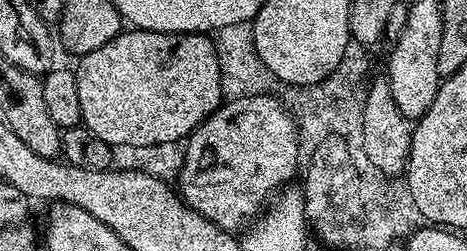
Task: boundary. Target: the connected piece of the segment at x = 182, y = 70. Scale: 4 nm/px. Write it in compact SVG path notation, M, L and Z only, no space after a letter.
M122 30L107 42L107 46L99 46L99 50L91 50L91 54L80 57L75 71L79 82L81 124L91 130L95 138L103 138L103 142L111 145L155 146L185 140L223 103L216 48L208 35L199 32Z

